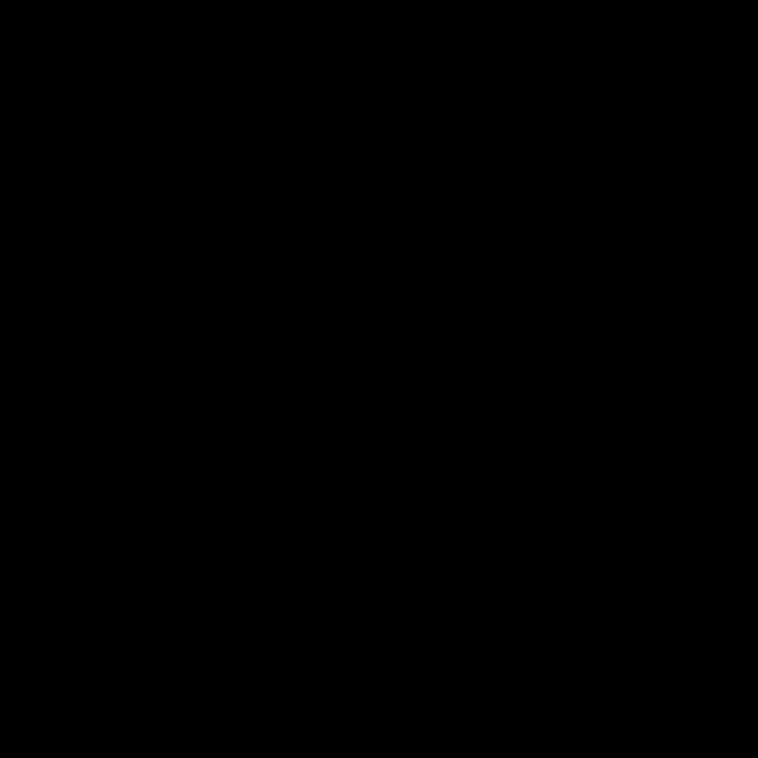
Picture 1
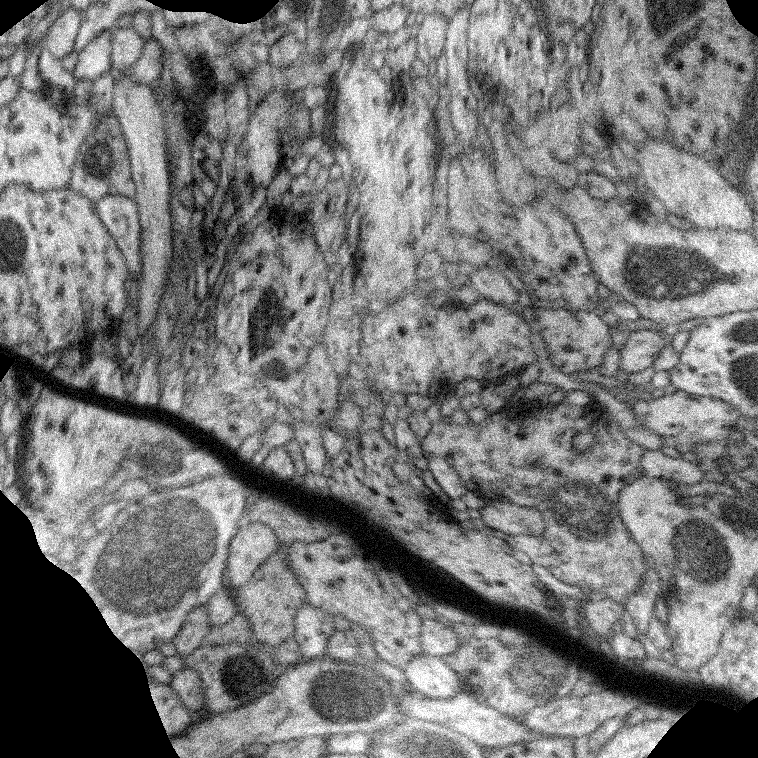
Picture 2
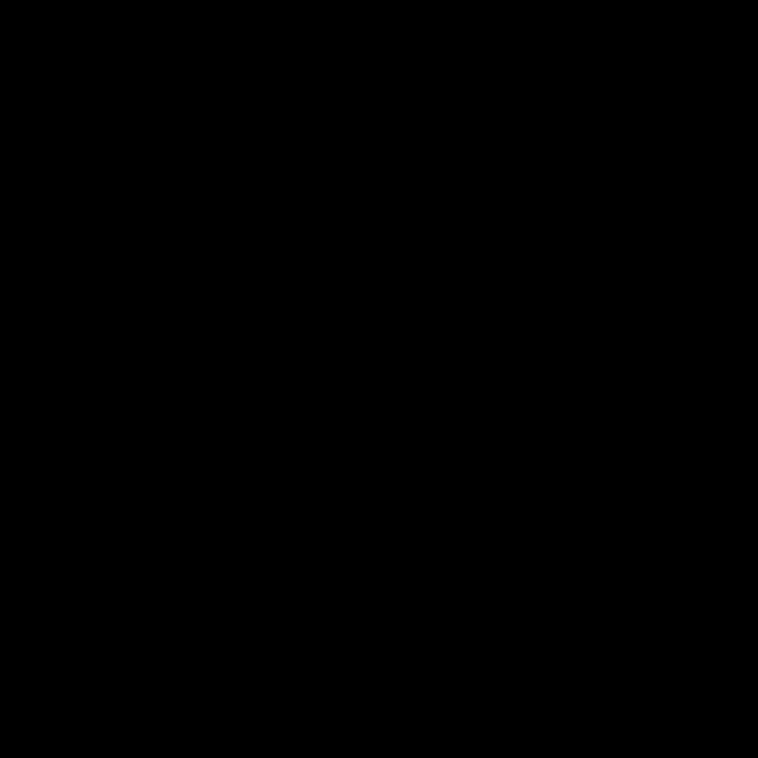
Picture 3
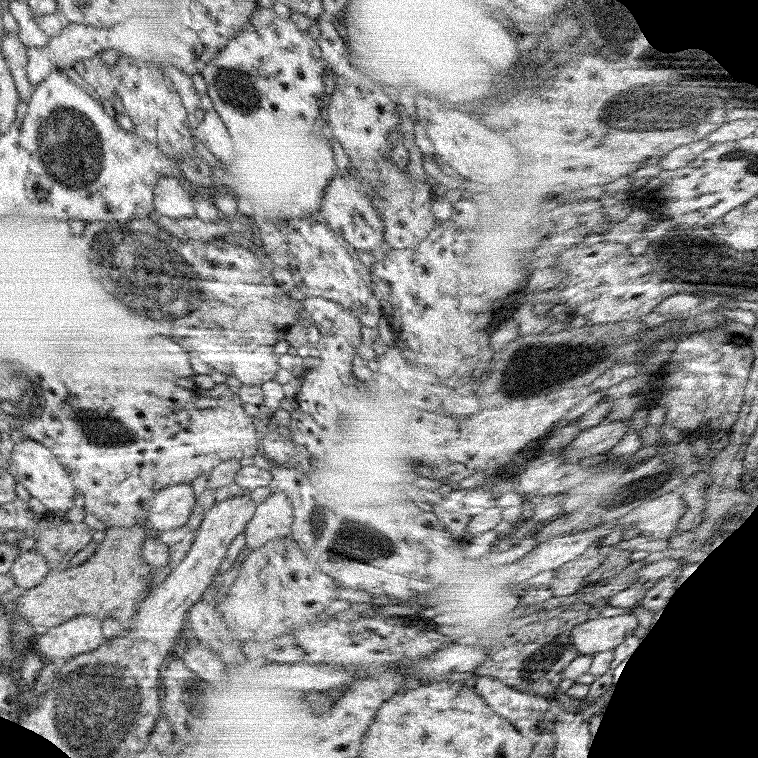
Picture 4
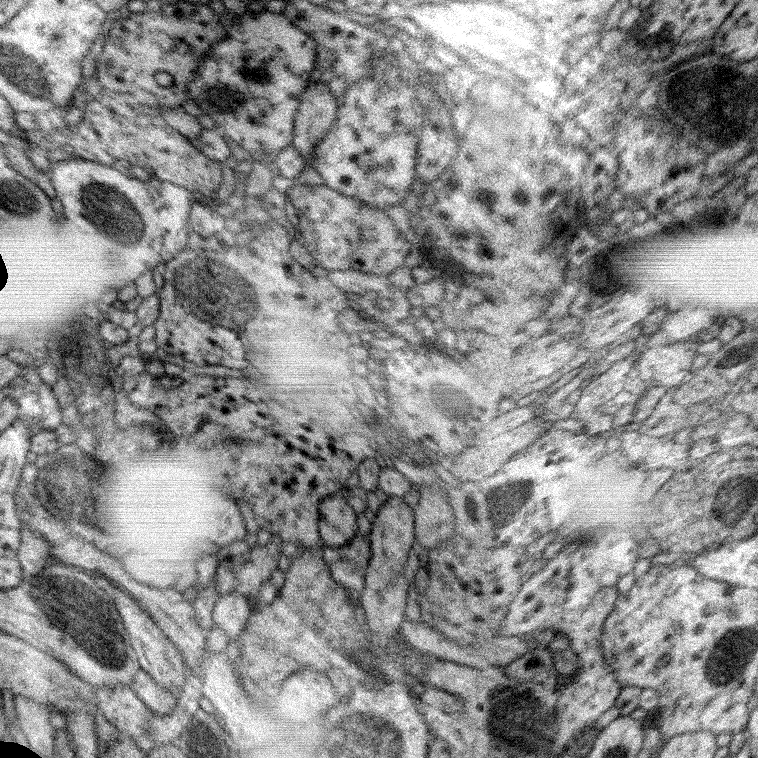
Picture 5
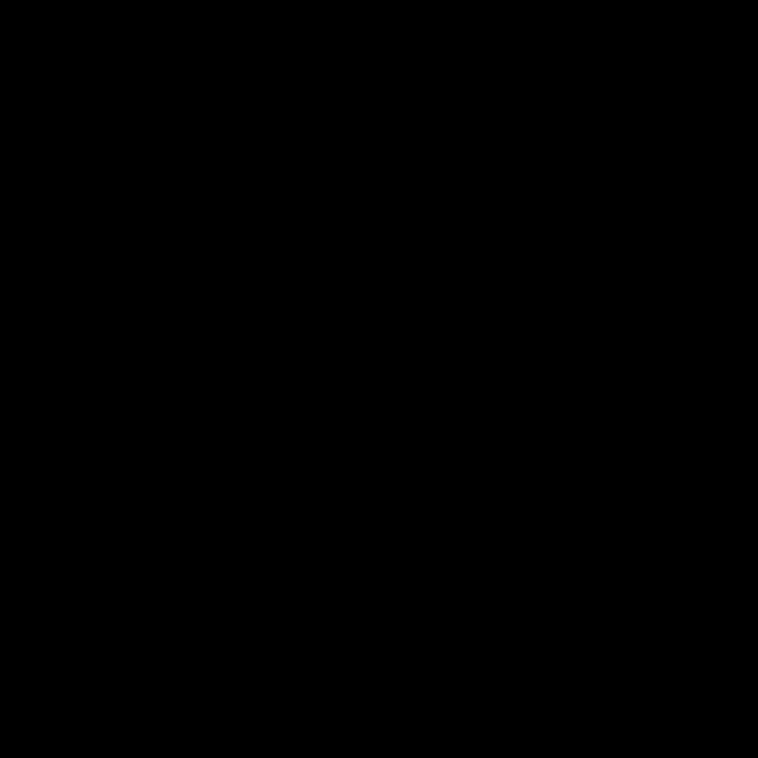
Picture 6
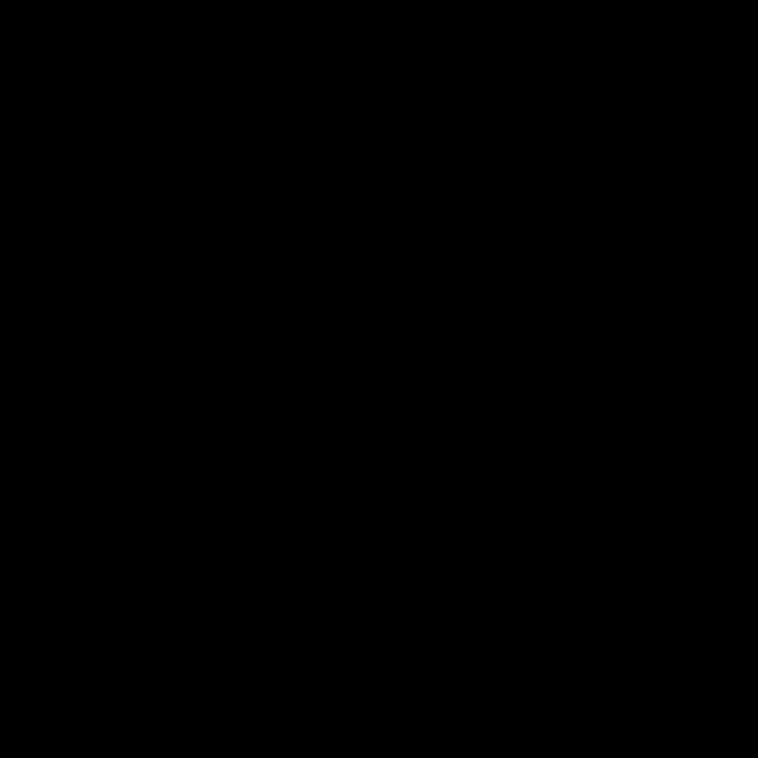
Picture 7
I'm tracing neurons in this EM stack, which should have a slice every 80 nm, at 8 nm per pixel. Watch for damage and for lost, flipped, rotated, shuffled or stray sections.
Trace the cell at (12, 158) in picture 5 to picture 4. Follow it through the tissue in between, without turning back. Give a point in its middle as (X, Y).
(16, 55)

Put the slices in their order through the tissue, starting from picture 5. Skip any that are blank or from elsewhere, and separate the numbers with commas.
5, 4, 2

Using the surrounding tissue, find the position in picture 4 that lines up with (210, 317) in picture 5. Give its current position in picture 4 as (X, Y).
(129, 299)

